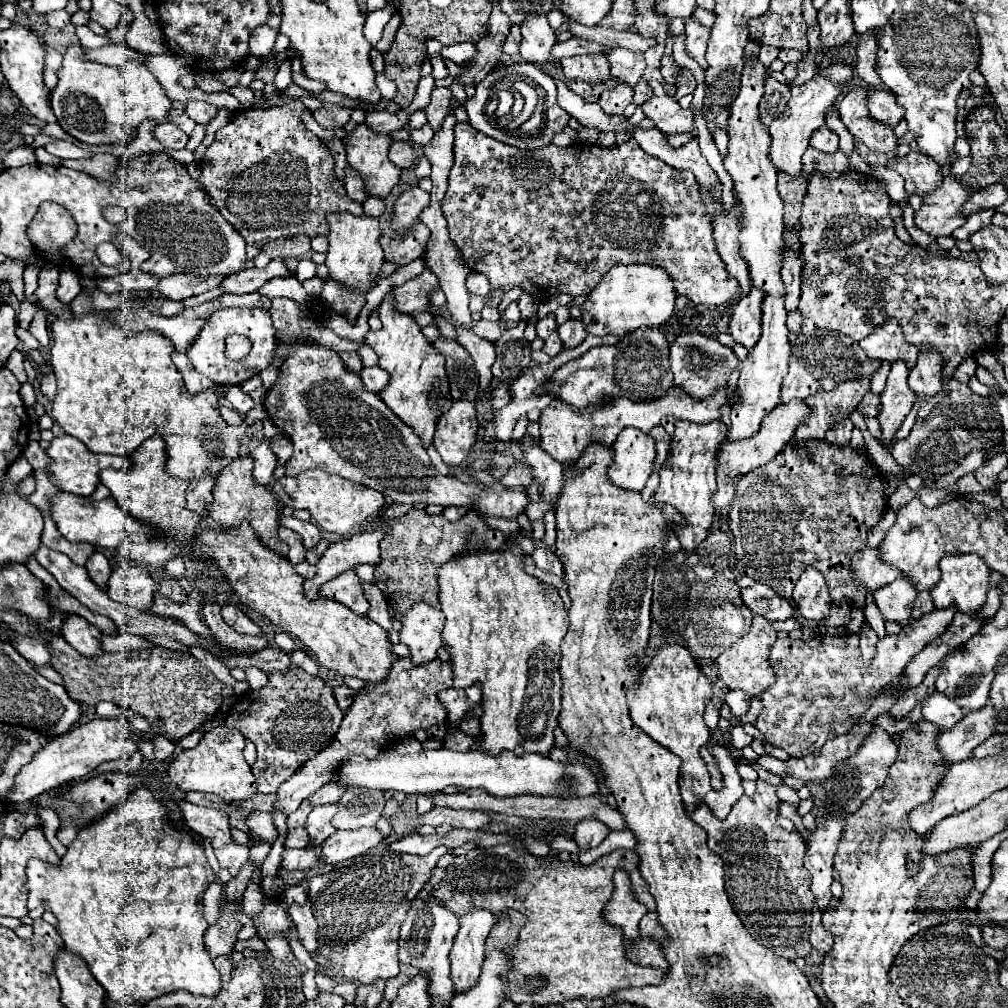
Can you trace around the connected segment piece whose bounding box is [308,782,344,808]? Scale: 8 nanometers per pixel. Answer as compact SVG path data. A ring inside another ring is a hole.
M328 782L314 796L310 796L308 800L310 800L310 806L316 808L316 806L322 806L322 804L334 804L334 802L338 802L338 798L342 794L344 794L344 790L338 788L336 782Z

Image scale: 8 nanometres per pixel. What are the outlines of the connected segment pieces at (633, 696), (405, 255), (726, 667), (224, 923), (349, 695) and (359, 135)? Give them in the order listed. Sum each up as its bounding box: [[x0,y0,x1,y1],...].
[[628,644,712,814],[380,222,428,268],[716,614,776,694],[204,902,241,960],[334,686,354,712],[348,124,400,198]]

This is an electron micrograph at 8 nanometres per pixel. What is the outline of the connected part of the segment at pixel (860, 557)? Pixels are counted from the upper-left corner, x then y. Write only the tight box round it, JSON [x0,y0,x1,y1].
[848,546,900,596]

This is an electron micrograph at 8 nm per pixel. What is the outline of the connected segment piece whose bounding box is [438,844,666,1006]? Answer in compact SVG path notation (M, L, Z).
M496 844L490 848L474 848L464 856L456 856L454 864L446 868L446 880L438 884L438 904L450 908L456 916L462 916L476 908L486 908L494 916L502 916L506 908L518 910L524 916L528 916L526 926L522 932L518 932L518 944L510 948L510 956L514 956L514 968L506 972L506 998L510 998L514 1004L530 1002L534 1006L550 1006L550 1004L562 1004L576 998L610 998L616 990L622 988L634 988L634 986L650 986L650 984L662 984L664 976L662 972L656 972L648 966L638 966L626 958L626 950L622 944L622 930L614 928L606 922L602 922L602 908L610 900L614 884L612 874L616 870L626 870L630 874L636 898L648 908L648 914L640 922L640 930L646 936L652 936L658 944L666 940L666 932L662 932L662 926L658 924L656 908L652 894L648 892L648 886L644 884L644 878L638 872L638 854L634 850L616 850L612 854L606 854L598 858L592 866L584 864L572 864L564 860L548 858L534 858L532 854L526 854L520 848L514 848L512 844Z

